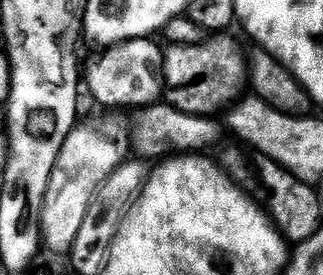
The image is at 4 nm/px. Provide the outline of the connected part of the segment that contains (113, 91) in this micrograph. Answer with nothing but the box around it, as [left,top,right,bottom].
[88,38,165,107]

